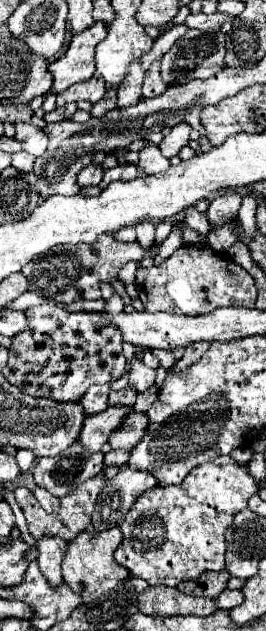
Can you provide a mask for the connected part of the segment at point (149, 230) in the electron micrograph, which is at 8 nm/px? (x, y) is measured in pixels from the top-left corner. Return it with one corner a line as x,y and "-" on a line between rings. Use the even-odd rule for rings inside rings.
145,220
143,224
135,226
135,230
137,230
137,242
141,244
141,248
147,250
155,242
155,224

